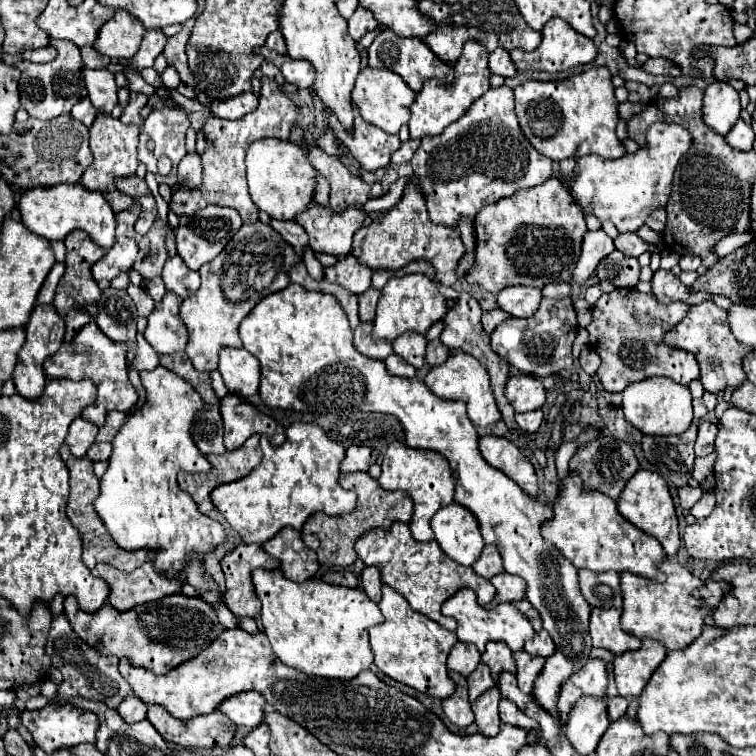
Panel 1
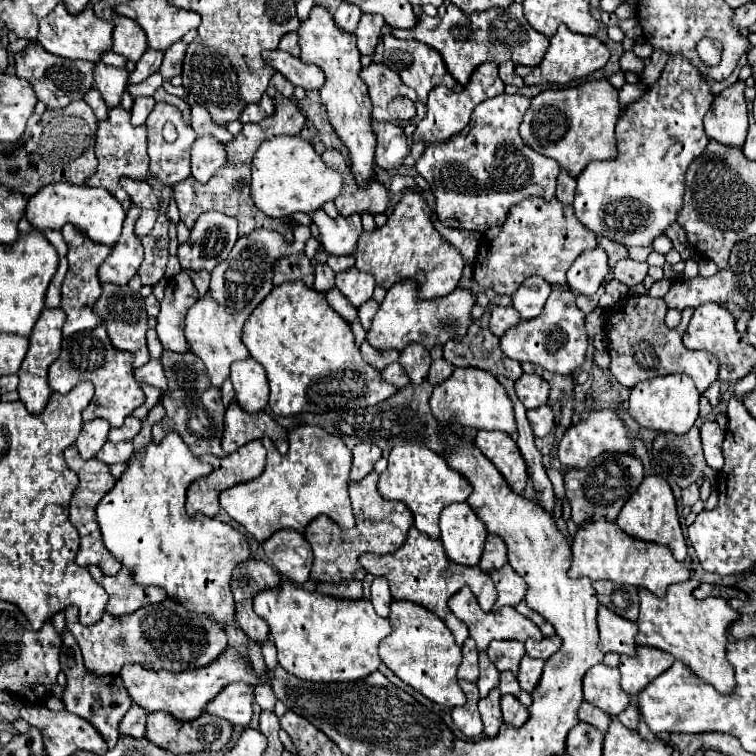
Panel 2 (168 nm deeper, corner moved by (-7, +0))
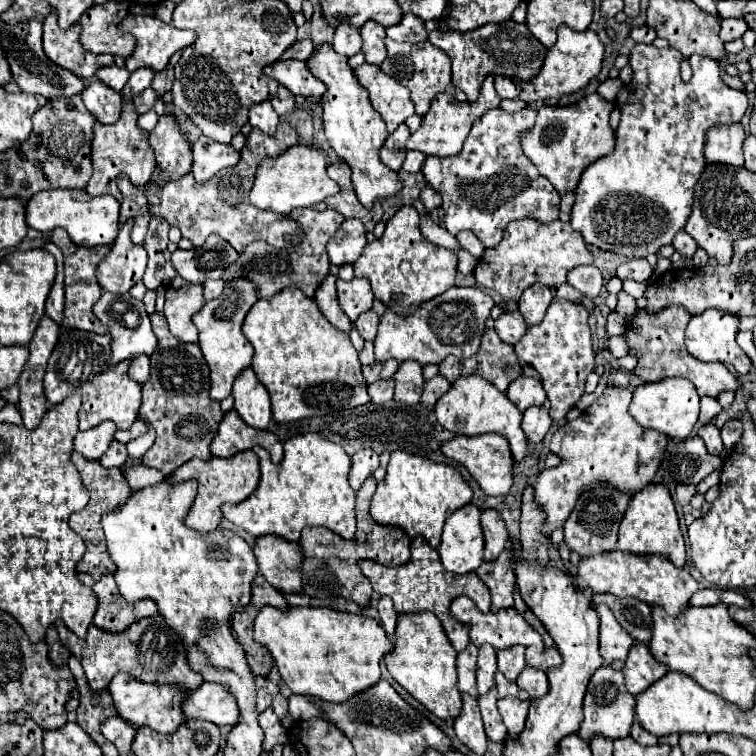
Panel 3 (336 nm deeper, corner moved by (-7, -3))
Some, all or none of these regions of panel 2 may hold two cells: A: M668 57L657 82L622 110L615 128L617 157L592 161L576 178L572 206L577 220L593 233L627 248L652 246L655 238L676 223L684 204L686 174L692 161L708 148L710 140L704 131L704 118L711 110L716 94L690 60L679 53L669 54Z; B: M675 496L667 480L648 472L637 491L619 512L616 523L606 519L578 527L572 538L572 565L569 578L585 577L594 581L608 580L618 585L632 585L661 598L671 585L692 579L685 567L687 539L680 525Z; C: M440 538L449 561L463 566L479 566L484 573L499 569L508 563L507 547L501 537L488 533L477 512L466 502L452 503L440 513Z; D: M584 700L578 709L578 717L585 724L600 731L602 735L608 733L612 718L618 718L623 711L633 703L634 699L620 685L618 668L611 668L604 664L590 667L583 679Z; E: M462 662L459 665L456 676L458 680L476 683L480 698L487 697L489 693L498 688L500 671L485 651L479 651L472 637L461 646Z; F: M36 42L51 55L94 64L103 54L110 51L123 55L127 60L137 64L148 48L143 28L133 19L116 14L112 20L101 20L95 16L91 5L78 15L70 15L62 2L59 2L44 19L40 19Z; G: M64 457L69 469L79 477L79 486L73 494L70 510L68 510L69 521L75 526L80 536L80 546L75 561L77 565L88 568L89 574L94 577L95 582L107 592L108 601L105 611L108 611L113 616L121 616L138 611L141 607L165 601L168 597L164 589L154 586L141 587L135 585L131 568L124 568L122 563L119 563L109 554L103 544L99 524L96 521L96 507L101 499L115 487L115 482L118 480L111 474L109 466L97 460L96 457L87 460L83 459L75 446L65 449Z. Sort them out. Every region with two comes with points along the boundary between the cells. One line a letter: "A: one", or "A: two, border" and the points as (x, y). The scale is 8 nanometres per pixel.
A: one
B: two, border (615, 524), (630, 536), (664, 545), (676, 560), (684, 562)
C: two, border (487, 532), (482, 549), (478, 565)
D: two, border (584, 700), (600, 708), (611, 718)
E: two, border (480, 651), (477, 656), (479, 673), (476, 682)
F: two, border (112, 20), (111, 35), (112, 50)
G: two, border (123, 567), (112, 575), (105, 574), (95, 565), (91, 565), (88, 568)

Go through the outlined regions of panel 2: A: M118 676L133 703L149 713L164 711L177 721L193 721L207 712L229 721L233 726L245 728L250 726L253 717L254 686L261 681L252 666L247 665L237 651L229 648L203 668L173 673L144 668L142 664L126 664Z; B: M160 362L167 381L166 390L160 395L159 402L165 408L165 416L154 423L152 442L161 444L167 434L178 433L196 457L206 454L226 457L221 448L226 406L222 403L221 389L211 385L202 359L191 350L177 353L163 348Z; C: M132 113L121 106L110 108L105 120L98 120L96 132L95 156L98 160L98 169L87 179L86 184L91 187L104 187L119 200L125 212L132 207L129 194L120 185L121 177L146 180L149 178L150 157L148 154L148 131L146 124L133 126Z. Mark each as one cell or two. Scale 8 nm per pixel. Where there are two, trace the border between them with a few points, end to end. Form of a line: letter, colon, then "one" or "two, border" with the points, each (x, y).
A: two, border (253, 686), (240, 680), (227, 684), (204, 707), (204, 711)
B: one
C: one

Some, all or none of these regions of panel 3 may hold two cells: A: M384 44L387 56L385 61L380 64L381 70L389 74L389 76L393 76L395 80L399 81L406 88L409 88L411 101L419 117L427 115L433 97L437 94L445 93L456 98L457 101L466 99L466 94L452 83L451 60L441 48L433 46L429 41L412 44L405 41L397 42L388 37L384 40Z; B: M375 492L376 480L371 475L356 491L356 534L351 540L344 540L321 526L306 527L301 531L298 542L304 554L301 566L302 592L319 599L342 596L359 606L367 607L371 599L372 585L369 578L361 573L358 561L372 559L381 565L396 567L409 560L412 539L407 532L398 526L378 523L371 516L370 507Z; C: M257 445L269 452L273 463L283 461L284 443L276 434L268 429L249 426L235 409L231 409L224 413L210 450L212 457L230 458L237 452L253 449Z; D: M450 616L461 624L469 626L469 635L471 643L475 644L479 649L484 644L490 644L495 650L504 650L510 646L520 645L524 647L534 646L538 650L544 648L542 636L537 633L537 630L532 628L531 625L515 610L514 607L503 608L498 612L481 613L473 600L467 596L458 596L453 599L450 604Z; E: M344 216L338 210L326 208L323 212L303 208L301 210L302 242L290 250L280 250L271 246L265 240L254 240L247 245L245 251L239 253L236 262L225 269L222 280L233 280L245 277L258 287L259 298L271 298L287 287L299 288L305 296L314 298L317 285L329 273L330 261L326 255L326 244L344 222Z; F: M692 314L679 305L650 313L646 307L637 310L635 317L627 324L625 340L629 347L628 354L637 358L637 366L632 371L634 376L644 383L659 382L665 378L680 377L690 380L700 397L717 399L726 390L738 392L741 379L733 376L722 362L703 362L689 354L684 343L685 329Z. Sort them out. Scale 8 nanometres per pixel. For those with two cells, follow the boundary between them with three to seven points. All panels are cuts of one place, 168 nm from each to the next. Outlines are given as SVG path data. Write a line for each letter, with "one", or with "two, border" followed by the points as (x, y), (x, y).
A: one
B: one
C: one
D: one
E: one
F: one

